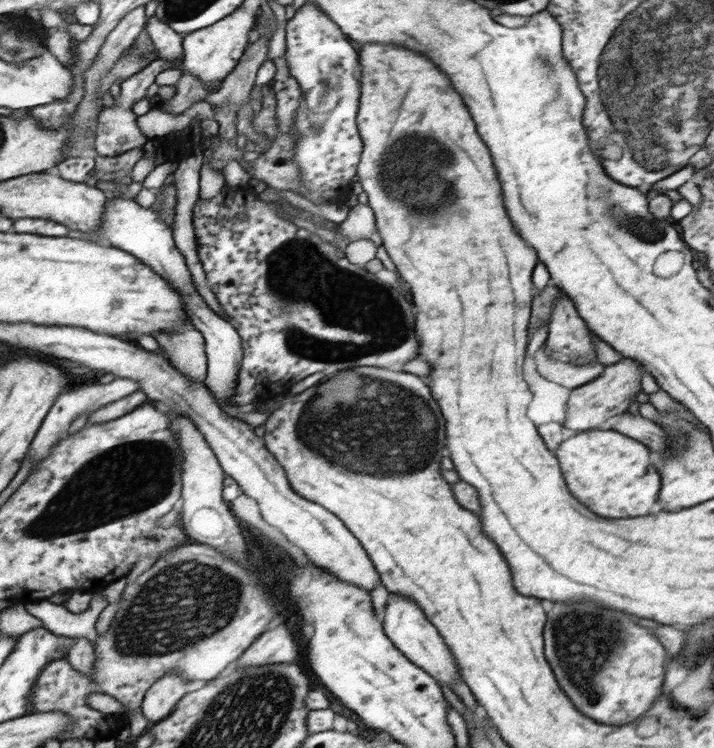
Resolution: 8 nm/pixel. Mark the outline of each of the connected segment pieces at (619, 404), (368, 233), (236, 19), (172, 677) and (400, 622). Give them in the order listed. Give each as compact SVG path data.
M626 357L616 364L605 365L604 372L598 378L571 390L564 426L572 430L592 430L611 417L623 415L629 410L632 399L635 399L637 393L642 391L640 383L644 371L640 362Z
M358 203L350 208L347 218L340 223L338 230L340 230L340 235L344 235L348 239L348 242L368 239L377 247L382 245L373 210L368 204Z
M242 6L220 22L186 35L185 68L192 70L192 74L206 84L210 93L216 93L221 88L223 82L236 70L236 66L248 51L250 42L248 34L250 30L258 29L255 14L256 12L250 12L248 8Z
M168 673L148 691L143 706L144 714L153 725L170 718L180 701L192 692L192 688L196 686L192 686L192 682L184 676Z
M390 593L386 608L382 614L383 627L394 643L399 647L400 652L419 665L425 672L430 673L440 681L440 684L450 687L450 692L458 679L462 679L462 673L455 654L443 640L443 635L433 625L428 617L424 615L423 608L412 597Z

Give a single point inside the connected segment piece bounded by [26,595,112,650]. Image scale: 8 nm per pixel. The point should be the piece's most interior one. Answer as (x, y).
(59, 619)

